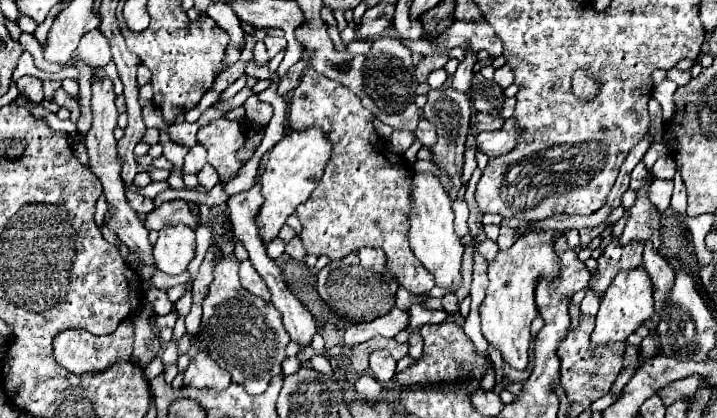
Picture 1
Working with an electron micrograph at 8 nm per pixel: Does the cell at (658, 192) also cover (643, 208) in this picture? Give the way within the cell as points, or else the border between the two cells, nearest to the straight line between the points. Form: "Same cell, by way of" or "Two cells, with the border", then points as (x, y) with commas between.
Two cells, with the border (649, 185), (648, 198), (652, 201), (652, 204), (654, 204), (654, 206), (656, 206), (656, 208), (660, 211), (661, 215)

